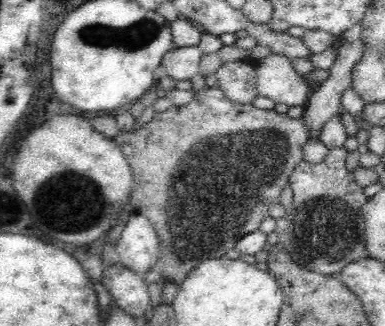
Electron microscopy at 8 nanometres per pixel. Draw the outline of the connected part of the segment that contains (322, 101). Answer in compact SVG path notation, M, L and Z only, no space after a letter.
M361 38L353 43L336 45L337 58L328 68L329 74L319 84L317 91L312 91L305 104L303 115L310 128L311 138L317 140L319 130L339 112L341 96L346 88L351 87L351 70L363 54Z

